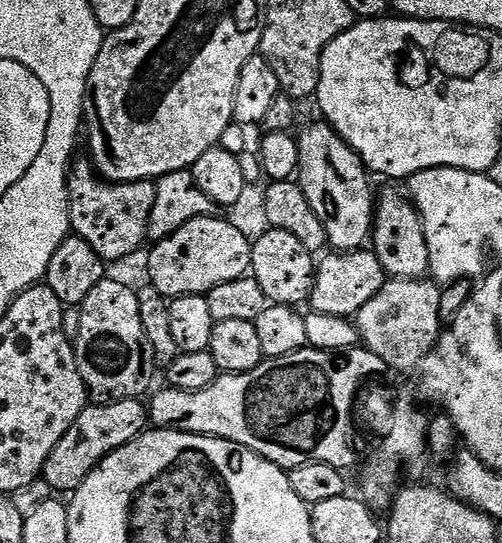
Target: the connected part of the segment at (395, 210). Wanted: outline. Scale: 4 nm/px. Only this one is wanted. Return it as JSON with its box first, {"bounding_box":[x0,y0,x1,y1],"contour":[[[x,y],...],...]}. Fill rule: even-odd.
{"bounding_box":[371,185,430,279],"contour":[[[385,185],[375,199],[371,250],[379,257],[386,276],[394,279],[419,279],[430,274],[427,237],[421,224],[421,215],[412,198],[400,186]]]}

